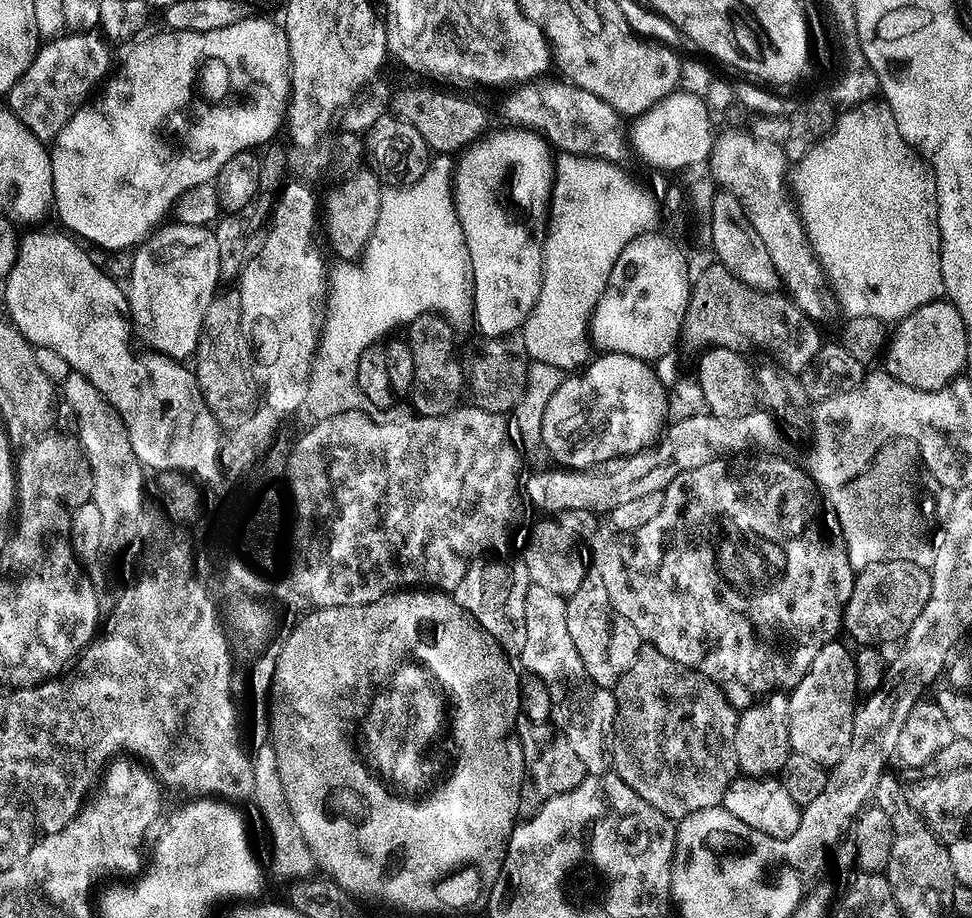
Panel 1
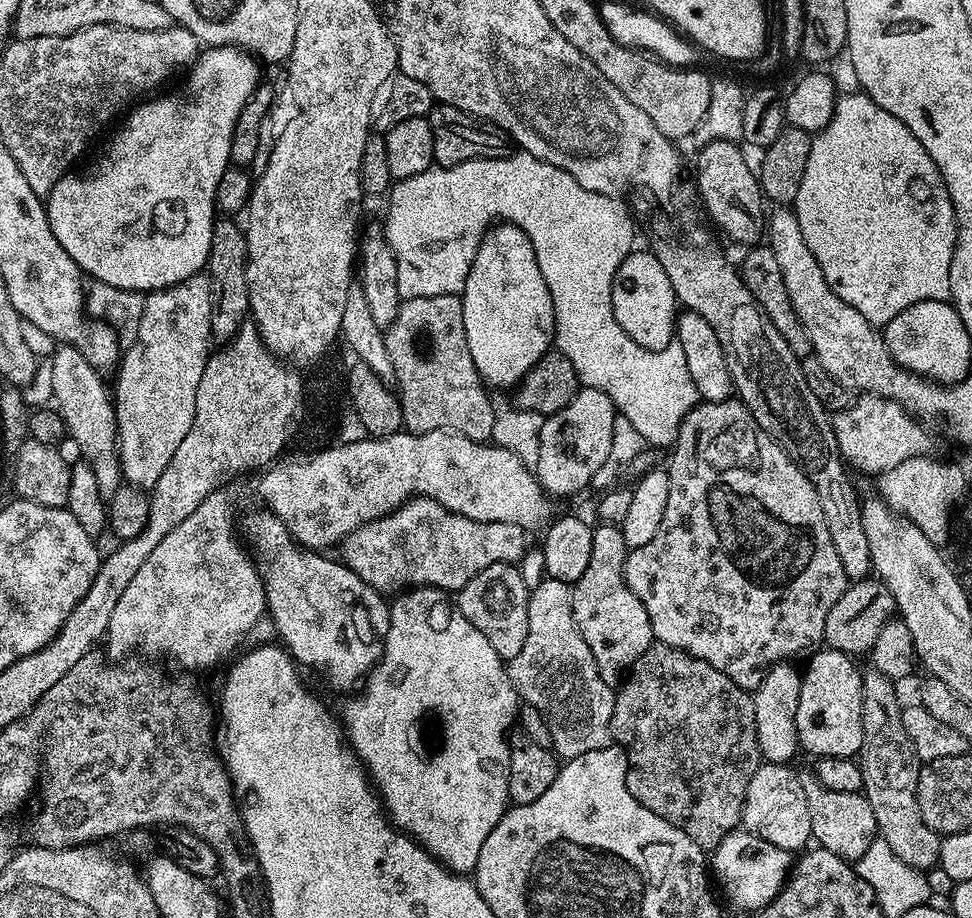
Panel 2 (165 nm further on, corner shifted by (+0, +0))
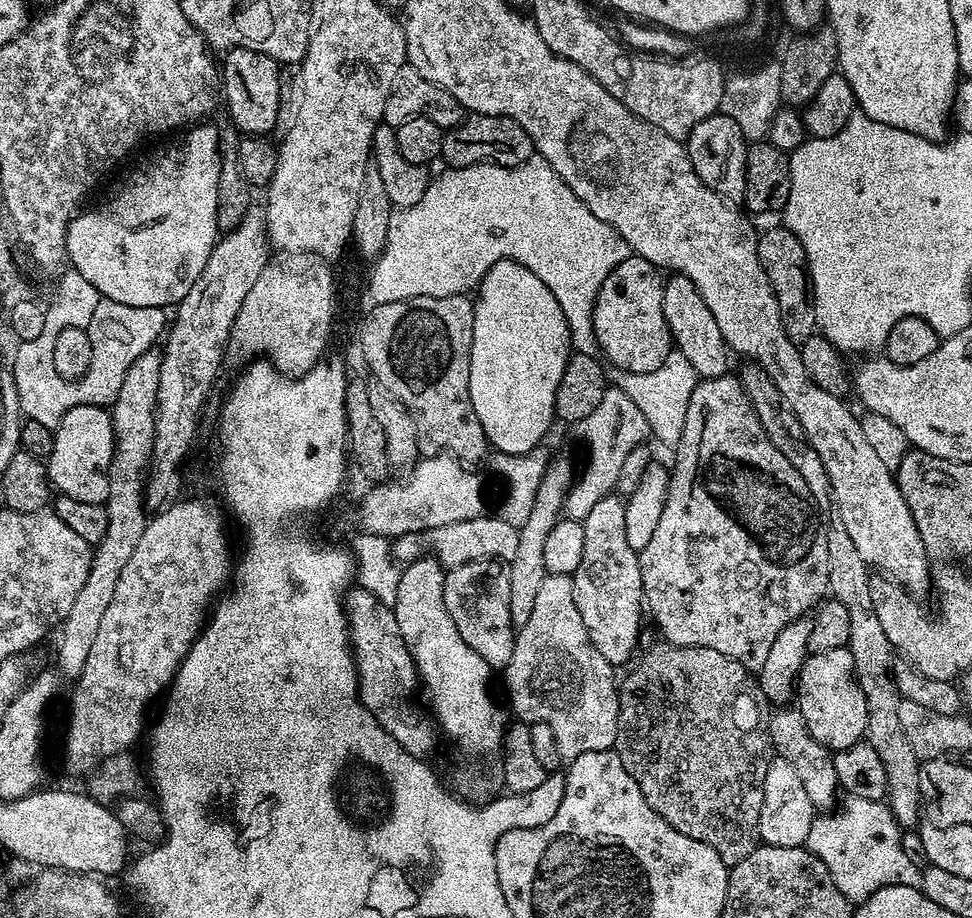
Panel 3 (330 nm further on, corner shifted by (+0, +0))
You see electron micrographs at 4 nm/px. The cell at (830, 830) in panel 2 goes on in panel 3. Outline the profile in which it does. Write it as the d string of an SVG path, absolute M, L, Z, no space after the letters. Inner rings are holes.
M784 706L772 717L766 720L766 735L771 748L777 757L790 766L794 766L794 771L798 773L798 778L802 778L802 787L806 790L806 795L810 797L813 809L817 813L827 814L837 807L836 792L840 788L838 778L834 774L833 753L825 744L819 744L810 734L806 722L802 718L799 707Z

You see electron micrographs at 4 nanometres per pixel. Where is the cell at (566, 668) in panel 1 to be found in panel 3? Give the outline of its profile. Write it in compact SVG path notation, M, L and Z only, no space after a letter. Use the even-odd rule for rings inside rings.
M547 576L534 598L534 610L530 610L526 626L517 631L510 662L502 669L512 708L520 715L517 717L524 722L550 726L564 758L586 754L590 750L612 748L616 743L616 723L620 713L618 680L612 677L612 672L613 665L608 664L598 650L594 650L594 642L590 642L590 634L586 634L586 622L582 622L582 614L578 614L578 606L574 602L571 576Z

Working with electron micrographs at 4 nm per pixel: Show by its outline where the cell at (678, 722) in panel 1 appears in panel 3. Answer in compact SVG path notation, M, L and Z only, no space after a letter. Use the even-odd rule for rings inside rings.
M659 643L640 661L637 659L627 669L624 680L622 676L619 681L620 713L614 751L622 758L622 766L626 766L630 778L638 782L638 790L642 790L646 802L663 820L686 834L686 838L706 842L710 850L718 850L724 864L737 864L757 848L760 840L758 818L770 759L762 716L760 720L761 701L751 696L753 677L752 680L748 677L749 669L726 654L718 654L718 650Z

